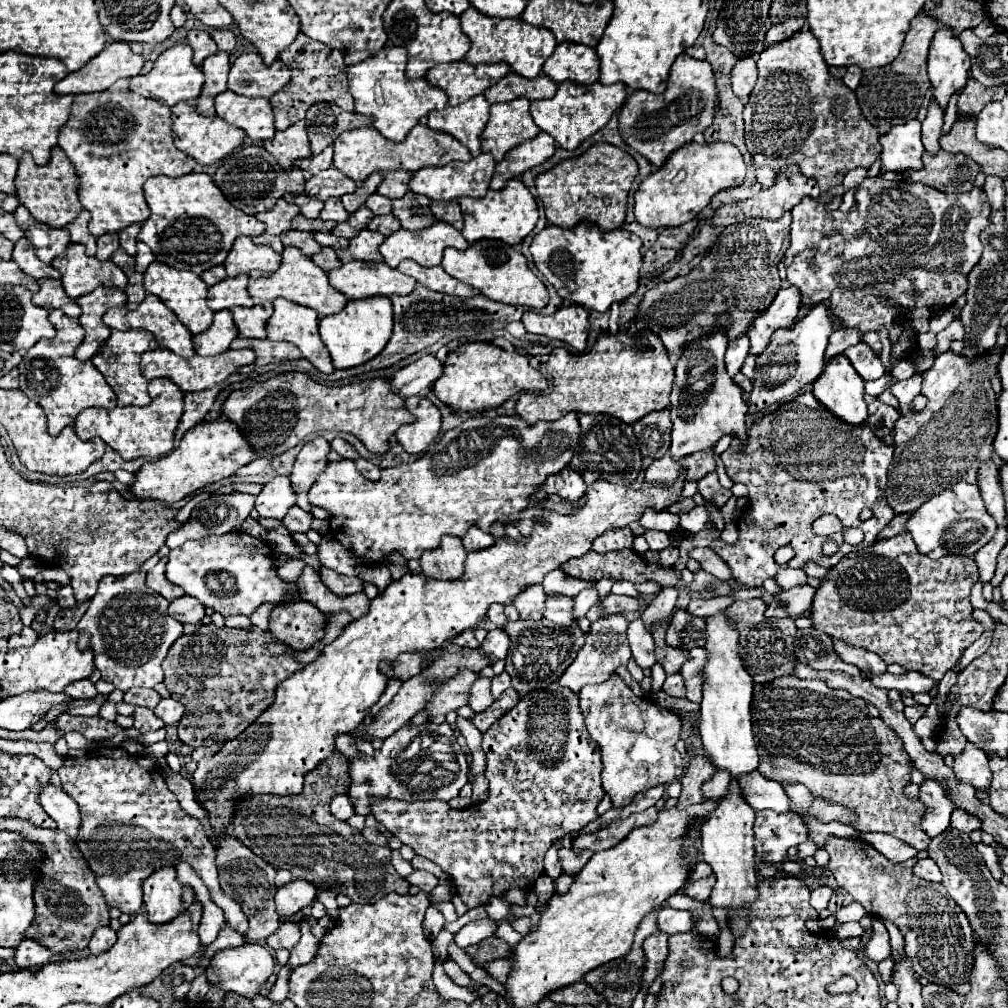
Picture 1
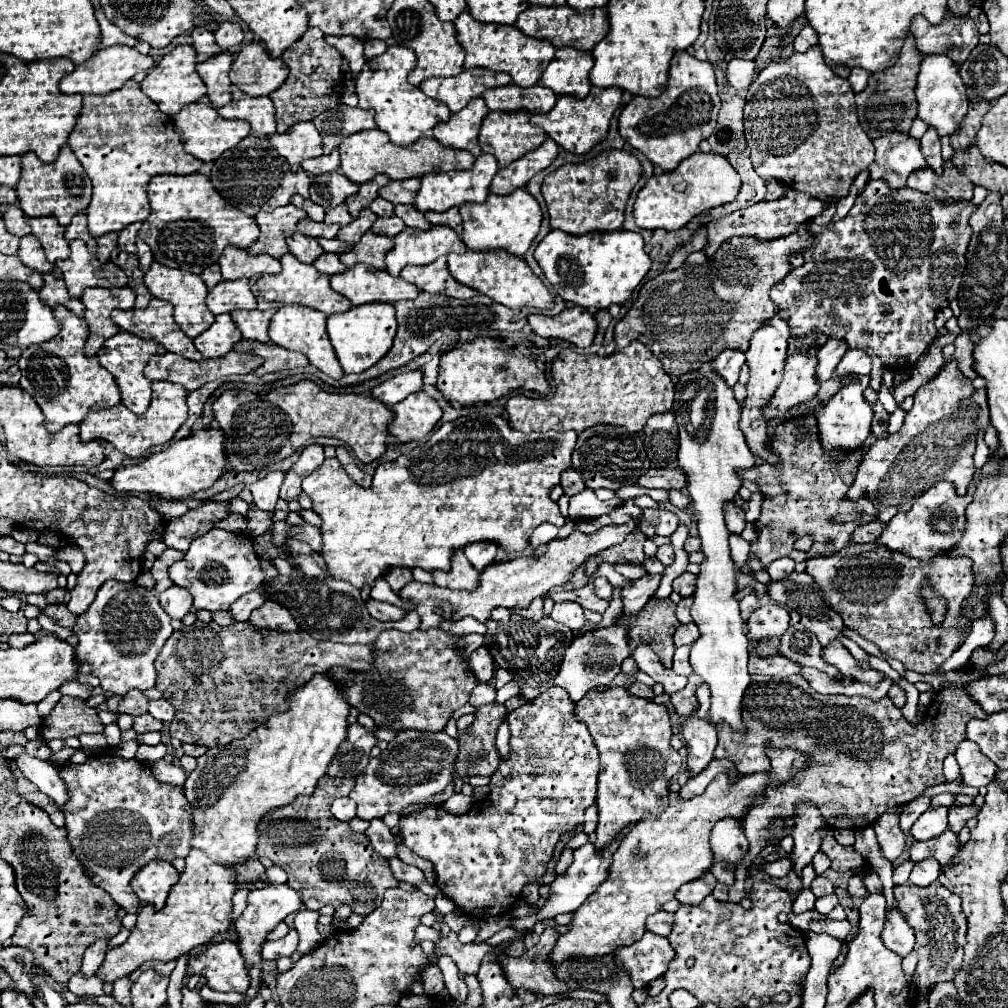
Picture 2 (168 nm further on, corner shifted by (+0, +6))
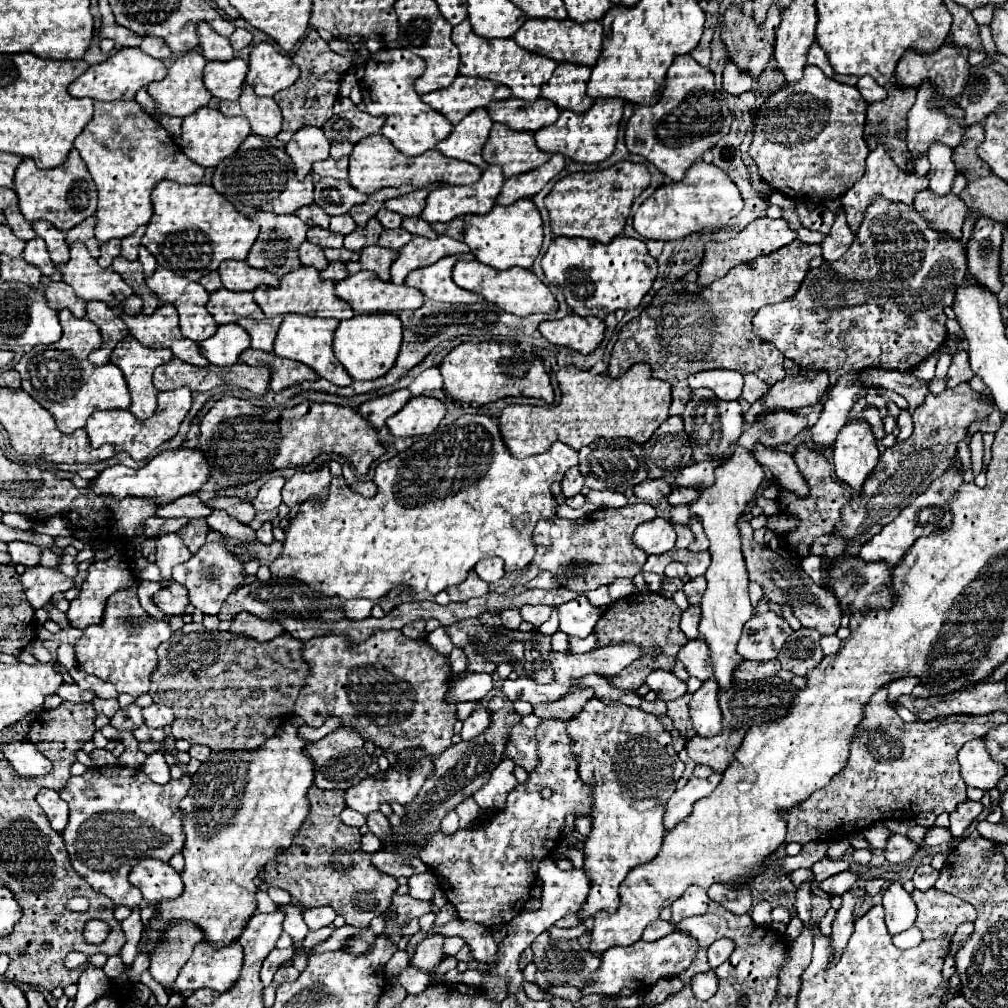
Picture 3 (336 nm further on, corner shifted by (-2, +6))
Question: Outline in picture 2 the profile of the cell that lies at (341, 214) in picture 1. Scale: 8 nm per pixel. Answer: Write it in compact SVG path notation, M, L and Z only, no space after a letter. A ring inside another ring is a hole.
M343 203L343 205L333 207L331 211L327 211L325 221L327 221L327 223L337 223L337 225L347 225L347 223L351 223L353 219L351 219L351 215L349 215L345 203Z

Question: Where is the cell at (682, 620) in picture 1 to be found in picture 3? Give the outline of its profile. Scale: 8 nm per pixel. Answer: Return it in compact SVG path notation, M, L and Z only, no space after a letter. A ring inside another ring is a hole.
M689 639L679 649L677 659L683 661L689 675L701 681L711 679L711 667L707 667L707 643L703 643L703 639Z

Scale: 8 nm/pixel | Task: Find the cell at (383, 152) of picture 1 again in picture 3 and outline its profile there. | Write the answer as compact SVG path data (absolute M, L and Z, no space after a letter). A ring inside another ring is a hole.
M381 133L369 135L367 139L355 143L349 155L349 183L365 195L371 195L383 187L397 187L401 189L401 193L411 193L417 189L435 189L435 183L471 185L479 181L479 177L481 177L479 167L465 161L449 159L435 149L417 157L407 157L395 145L391 145L391 141Z

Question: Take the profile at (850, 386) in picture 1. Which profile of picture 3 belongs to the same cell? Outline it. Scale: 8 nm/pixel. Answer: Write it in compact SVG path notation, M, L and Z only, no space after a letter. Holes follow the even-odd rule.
M865 419L845 423L833 445L833 465L841 481L861 491L863 481L879 459L877 441Z

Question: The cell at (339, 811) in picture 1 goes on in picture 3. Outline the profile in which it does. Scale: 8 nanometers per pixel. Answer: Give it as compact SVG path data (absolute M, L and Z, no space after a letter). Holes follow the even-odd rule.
M345 807L341 811L341 821L347 823L347 825L353 825L353 827L361 827L361 825L365 825L365 815L359 815L359 811Z

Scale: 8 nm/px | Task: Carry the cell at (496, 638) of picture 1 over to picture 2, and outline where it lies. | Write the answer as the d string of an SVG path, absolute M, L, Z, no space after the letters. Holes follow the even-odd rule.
M479 647L471 657L469 657L469 671L475 675L479 683L489 683L493 679L493 657L487 651L487 647Z

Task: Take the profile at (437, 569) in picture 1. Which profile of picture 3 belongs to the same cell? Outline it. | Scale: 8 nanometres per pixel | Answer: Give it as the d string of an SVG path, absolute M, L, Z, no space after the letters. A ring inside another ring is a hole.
M471 569L467 573L467 579L455 587L449 587L447 593L449 593L451 601L467 601L471 597L481 597L481 595L489 593L489 583L479 579L479 575Z

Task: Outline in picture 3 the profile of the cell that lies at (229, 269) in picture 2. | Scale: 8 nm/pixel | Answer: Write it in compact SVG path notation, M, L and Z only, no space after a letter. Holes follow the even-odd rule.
M227 259L219 267L219 275L225 289L231 291L253 291L257 285L279 285L279 277L267 269L255 269L247 261Z

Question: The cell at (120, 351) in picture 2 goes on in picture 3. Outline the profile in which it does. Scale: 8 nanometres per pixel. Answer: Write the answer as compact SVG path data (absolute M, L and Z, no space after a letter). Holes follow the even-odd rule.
M127 337L117 343L111 353L111 363L117 365L127 381L131 393L131 411L139 419L153 415L157 407L157 391L153 387L153 371L157 365L163 365L173 359L169 349L149 349L143 347L135 337Z

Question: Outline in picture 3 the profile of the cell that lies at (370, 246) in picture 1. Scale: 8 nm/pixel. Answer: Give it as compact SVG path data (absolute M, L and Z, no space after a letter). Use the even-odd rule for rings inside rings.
M371 245L371 247L365 247L361 251L359 261L347 261L345 267L347 267L349 273L357 273L357 271L369 269L369 271L375 271L379 275L379 279L387 281L389 279L389 267L391 267L391 263L395 259L397 259L397 251L395 249L385 249L381 245Z

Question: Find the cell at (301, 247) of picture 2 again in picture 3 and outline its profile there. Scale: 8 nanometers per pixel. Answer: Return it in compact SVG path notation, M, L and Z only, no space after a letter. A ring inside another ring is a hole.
M305 241L301 247L299 247L299 259L301 259L301 265L311 265L315 267L317 271L323 271L327 267L327 259L323 255L323 249Z

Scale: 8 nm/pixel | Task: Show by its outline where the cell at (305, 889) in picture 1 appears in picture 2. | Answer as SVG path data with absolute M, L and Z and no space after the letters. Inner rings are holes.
M267 883L263 889L255 889L249 893L247 897L247 907L245 911L237 917L235 921L235 931L237 931L237 945L241 947L241 955L245 959L245 965L249 967L249 977L251 977L251 987L249 991L243 995L243 1001L239 1005L247 1005L249 1001L253 1001L259 993L261 987L261 975L263 975L263 961L261 961L261 947L267 941L267 935L281 923L285 921L287 915L297 913L303 907L301 903L301 895L299 891L291 889L287 883L283 885L271 885Z

